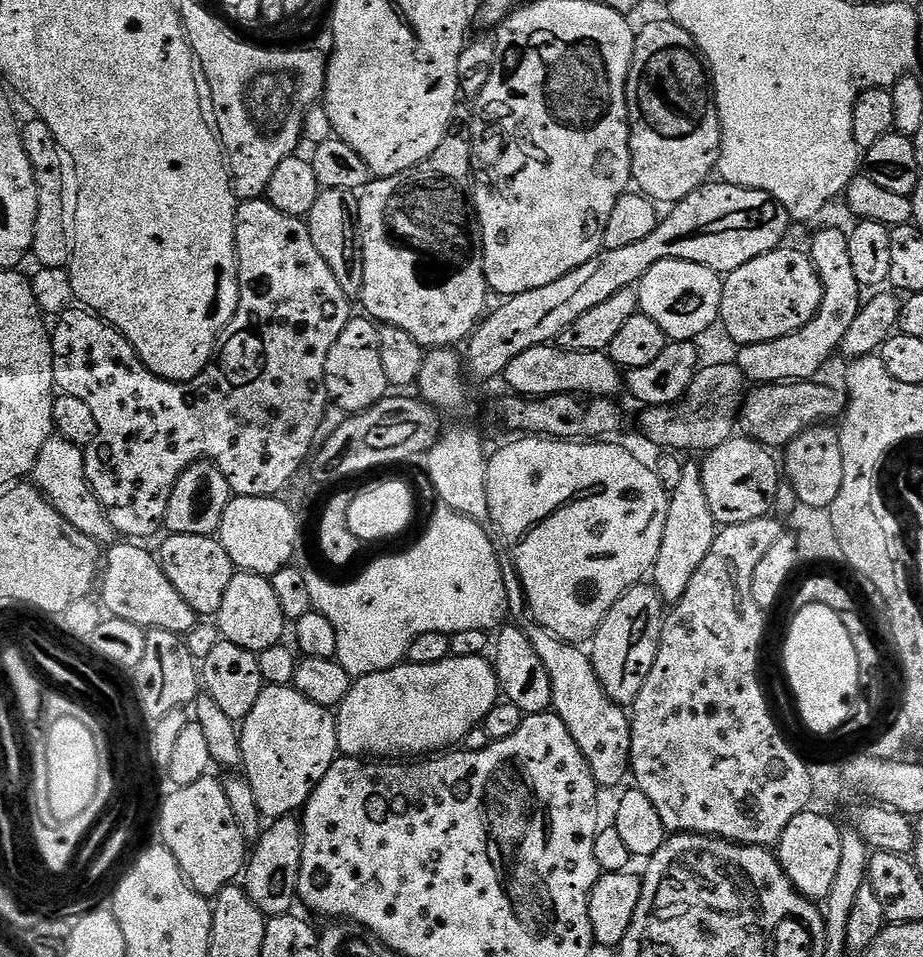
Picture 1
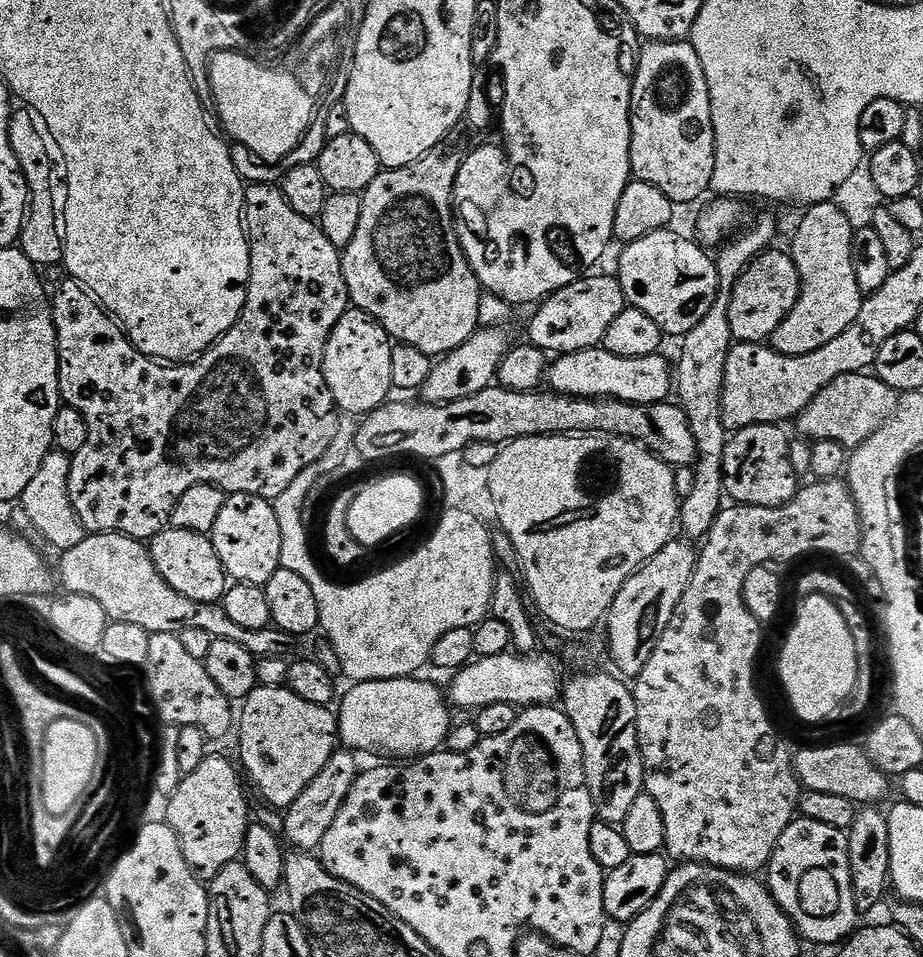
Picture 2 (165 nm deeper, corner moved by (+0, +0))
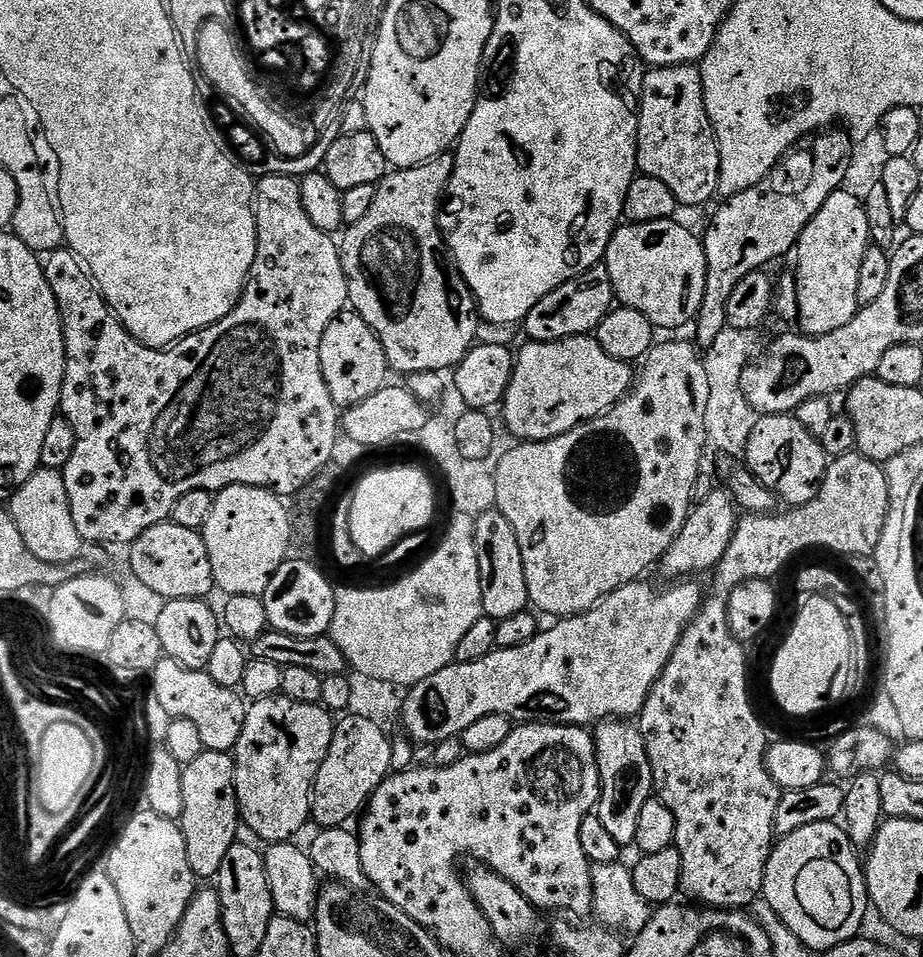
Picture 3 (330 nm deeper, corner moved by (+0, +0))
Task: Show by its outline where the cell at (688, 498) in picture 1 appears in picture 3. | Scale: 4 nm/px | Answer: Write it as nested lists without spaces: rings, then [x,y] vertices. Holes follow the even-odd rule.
[[[821,131],[787,152],[772,167],[770,174],[762,178],[762,182],[758,182],[758,186],[750,186],[750,190],[742,190],[742,194],[727,197],[723,201],[724,205],[716,213],[711,213],[707,227],[702,233],[706,254],[706,290],[700,312],[694,321],[694,329],[696,328],[694,340],[701,349],[709,349],[718,334],[721,334],[726,327],[728,323],[726,306],[730,302],[730,294],[734,294],[734,286],[738,286],[738,282],[742,282],[742,278],[746,278],[750,273],[767,269],[769,267],[767,264],[771,260],[776,260],[787,252],[789,255],[800,241],[802,230],[806,230],[810,218],[814,218],[814,214],[818,214],[818,210],[826,206],[826,198],[843,189],[853,145],[854,141],[847,131]]]

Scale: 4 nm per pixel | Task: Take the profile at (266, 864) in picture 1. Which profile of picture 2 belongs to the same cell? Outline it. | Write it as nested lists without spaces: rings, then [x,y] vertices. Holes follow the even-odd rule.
[[[337,750],[322,766],[322,774],[294,798],[294,802],[283,813],[284,832],[283,839],[287,841],[293,849],[315,853],[319,849],[322,838],[326,838],[326,830],[334,826],[334,818],[338,818],[338,810],[342,810],[342,802],[346,802],[346,796],[350,794],[350,786],[354,786],[356,777],[362,771],[362,765],[359,764],[357,753],[351,750]]]

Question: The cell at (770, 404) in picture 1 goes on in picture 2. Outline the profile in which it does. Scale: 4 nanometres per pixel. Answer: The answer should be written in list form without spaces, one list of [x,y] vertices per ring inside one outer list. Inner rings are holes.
[[[855,372],[842,374],[842,378],[834,378],[806,410],[802,410],[794,421],[801,437],[809,441],[829,440],[838,442],[846,450],[855,450],[859,444],[866,442],[884,425],[892,415],[894,393],[891,388],[878,379],[875,374]]]

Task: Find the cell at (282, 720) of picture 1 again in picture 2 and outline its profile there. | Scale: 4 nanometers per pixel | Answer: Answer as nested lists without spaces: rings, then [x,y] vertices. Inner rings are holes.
[[[257,686],[242,701],[241,708],[244,709],[238,712],[239,763],[250,784],[252,779],[253,786],[264,795],[263,803],[286,810],[294,798],[322,774],[322,766],[326,766],[338,750],[337,713],[331,707],[303,701],[286,686]]]

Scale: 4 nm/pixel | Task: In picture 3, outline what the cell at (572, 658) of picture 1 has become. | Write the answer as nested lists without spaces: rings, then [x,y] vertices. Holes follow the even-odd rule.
[[[624,718],[601,720],[594,728],[596,765],[600,771],[600,799],[594,814],[602,818],[602,826],[621,846],[635,845],[638,834],[638,817],[642,806],[653,799],[650,758],[646,754],[644,739],[639,727]]]

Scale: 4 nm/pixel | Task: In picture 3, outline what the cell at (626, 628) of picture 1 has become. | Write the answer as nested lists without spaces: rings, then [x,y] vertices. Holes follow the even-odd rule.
[[[713,490],[703,497],[689,512],[678,538],[666,550],[662,561],[662,569],[668,578],[688,578],[692,572],[711,573],[718,562],[722,562],[722,554],[726,554],[726,546],[730,546],[730,538],[734,538],[734,530],[738,519],[738,505],[727,492]]]

